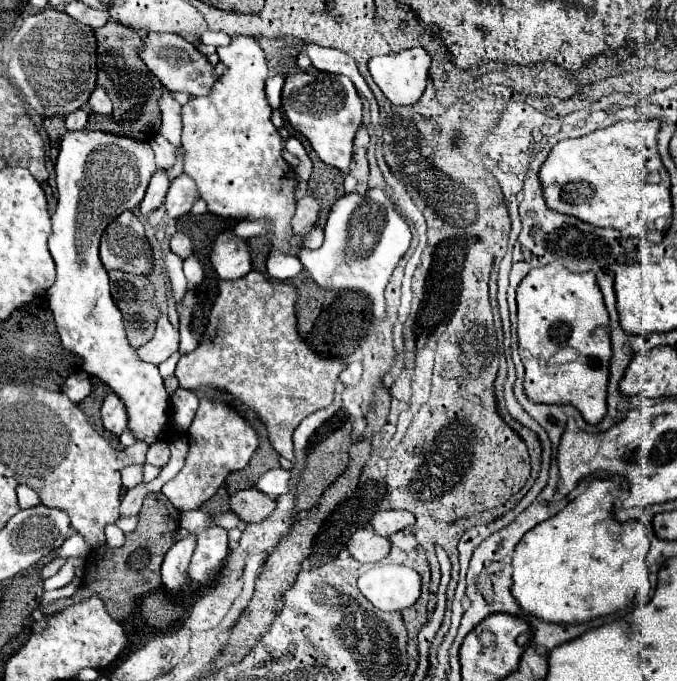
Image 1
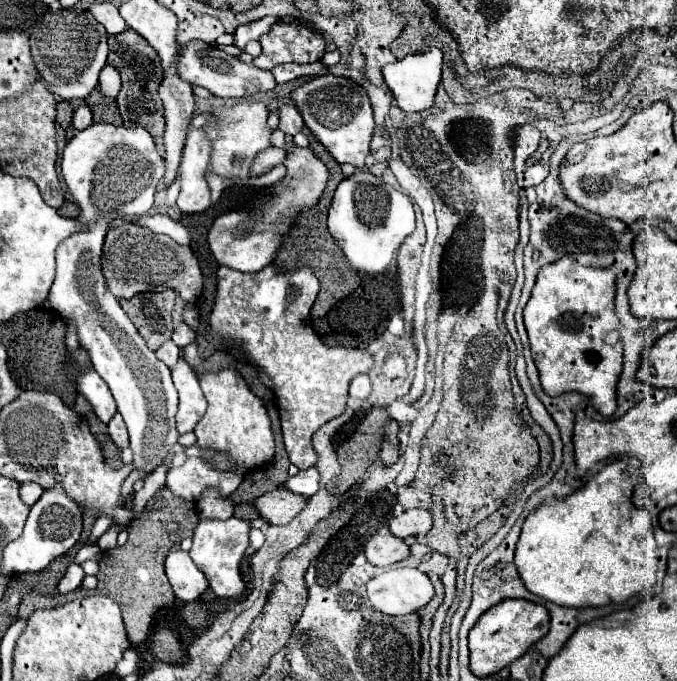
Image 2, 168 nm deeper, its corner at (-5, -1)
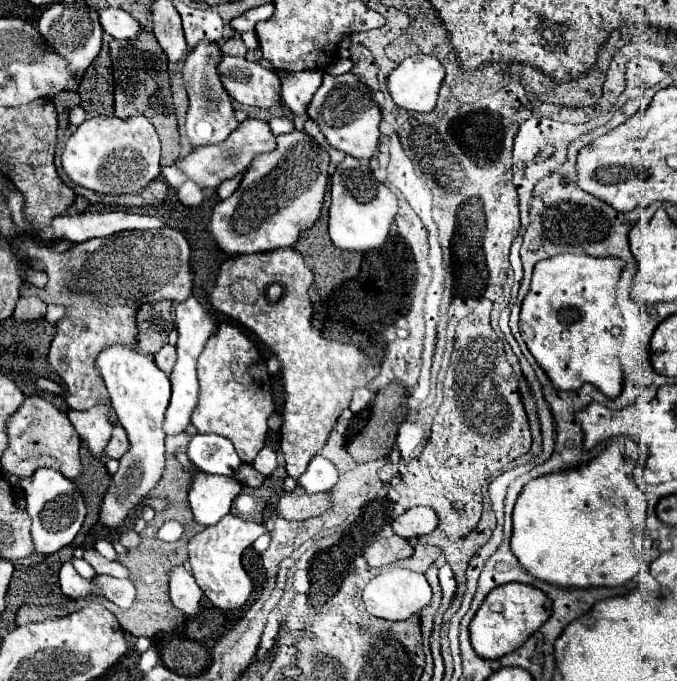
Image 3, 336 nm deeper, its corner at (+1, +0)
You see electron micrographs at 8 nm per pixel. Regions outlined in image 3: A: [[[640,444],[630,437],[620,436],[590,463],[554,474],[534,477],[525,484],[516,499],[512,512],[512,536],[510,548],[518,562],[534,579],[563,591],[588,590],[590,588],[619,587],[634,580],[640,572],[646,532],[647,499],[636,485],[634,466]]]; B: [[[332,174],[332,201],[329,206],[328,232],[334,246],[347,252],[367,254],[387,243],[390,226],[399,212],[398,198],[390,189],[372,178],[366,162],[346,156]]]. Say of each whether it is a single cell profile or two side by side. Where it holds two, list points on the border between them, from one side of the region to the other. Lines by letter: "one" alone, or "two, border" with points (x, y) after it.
A: one
B: one

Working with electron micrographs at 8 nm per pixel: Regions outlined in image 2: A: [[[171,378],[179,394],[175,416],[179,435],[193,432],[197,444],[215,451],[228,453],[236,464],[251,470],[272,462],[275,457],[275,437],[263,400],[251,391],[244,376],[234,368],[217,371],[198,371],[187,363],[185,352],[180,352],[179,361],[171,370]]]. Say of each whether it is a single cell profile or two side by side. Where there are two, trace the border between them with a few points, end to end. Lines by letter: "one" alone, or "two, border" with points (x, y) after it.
A: two, border (199, 373), (198, 384), (206, 399), (206, 407), (192, 429), (193, 431)

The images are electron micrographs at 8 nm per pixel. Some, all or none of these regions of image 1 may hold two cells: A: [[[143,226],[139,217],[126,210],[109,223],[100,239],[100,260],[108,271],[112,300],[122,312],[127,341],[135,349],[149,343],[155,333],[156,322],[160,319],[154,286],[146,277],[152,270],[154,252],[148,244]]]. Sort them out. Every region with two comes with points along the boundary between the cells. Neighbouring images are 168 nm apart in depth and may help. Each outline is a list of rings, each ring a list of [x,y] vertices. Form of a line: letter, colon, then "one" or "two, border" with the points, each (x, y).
A: two, border (108, 271), (113, 268), (145, 275)

